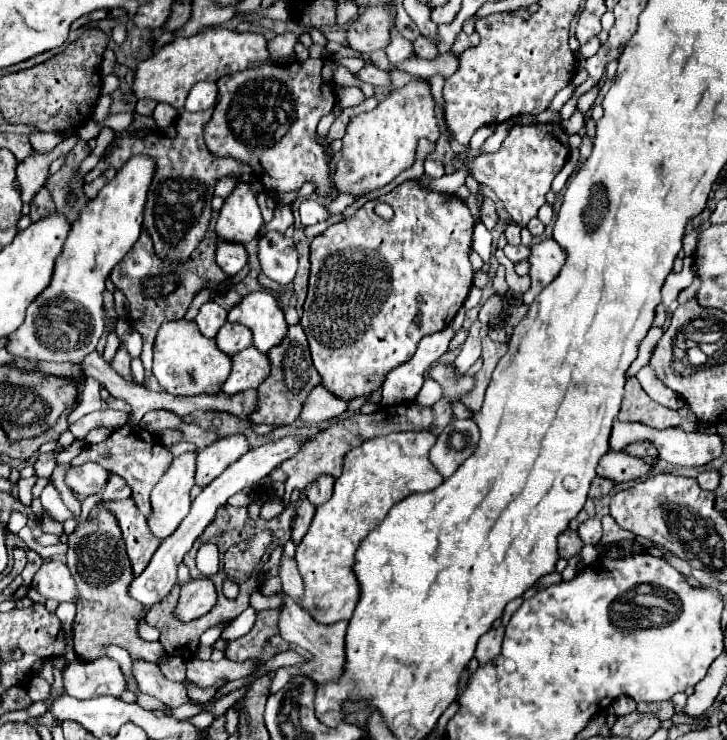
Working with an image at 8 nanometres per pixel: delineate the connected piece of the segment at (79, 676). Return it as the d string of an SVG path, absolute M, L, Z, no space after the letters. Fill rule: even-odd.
M65 632L65 668L63 686L65 694L89 700L99 696L119 696L125 690L125 678L119 664L111 658L101 658L97 662L79 662L69 648L69 632Z

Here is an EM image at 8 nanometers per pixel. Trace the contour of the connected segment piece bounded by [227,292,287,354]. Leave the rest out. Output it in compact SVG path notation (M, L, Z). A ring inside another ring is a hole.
M269 292L247 294L229 316L229 322L239 322L253 332L253 346L267 354L273 346L279 346L287 336L287 322L277 300Z

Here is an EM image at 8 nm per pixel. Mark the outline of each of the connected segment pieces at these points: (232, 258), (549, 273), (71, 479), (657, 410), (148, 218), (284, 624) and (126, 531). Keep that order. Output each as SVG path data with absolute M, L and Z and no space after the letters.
M217 238L217 250L215 250L215 260L219 264L219 268L229 274L235 276L243 270L243 266L247 264L247 252L241 244L237 242L225 242L221 238Z
M551 238L541 240L539 244L531 246L531 254L527 258L529 276L531 276L531 288L523 294L525 304L531 304L533 298L557 276L557 270L561 270L561 262L565 262L565 252L553 242Z
M83 464L83 466L77 466L77 468L69 468L67 470L67 486L79 496L79 498L87 498L91 494L99 494L101 488L105 486L109 478L109 472L103 470L101 466L97 464Z
M629 376L625 382L625 398L623 398L623 406L617 420L641 422L641 424L663 430L667 428L667 410L647 396L647 392L641 388L635 376Z
M158 103L153 112L153 118L158 128L165 129L177 119L177 136L167 138L165 134L161 134L157 130L143 134L143 138L133 136L133 134L129 136L127 132L115 132L111 152L103 160L99 160L95 170L91 170L85 176L85 182L93 182L107 168L123 168L123 164L129 158L133 158L135 154L151 156L157 162L153 182L147 192L143 226L151 234L155 254L165 262L173 262L173 264L187 262L191 252L197 248L197 244L205 236L209 220L211 220L211 198L213 198L213 188L215 188L217 180L221 180L225 176L241 178L245 182L253 180L253 170L247 164L243 164L235 158L215 158L207 150L205 140L203 140L203 126L205 126L205 122L209 122L211 114L213 114L213 108L209 108L205 112L183 112L177 118L178 112L173 106Z
M281 592L283 596L283 604L279 606L279 634L281 638L285 638L285 642L297 644L301 648L307 648L313 658L305 664L297 664L297 666L285 666L279 668L269 694L275 694L285 682L289 682L293 676L307 676L313 682L323 682L323 680L333 680L333 678L341 678L341 666L343 666L343 658L345 658L345 626L347 622L337 622L337 624L329 624L329 626L321 626L317 624L305 610L301 610L301 606L289 598L285 592Z
M133 498L117 500L117 502L103 502L101 506L109 506L109 510L113 510L123 532L133 576L139 576L145 570L149 558L153 556L153 550L157 550L161 542L157 542L157 538L149 534L147 530L149 526L145 526L145 516L133 504Z

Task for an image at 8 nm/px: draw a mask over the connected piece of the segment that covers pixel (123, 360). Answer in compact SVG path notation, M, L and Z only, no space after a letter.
M121 346L121 348L117 350L117 354L115 354L115 358L111 360L111 366L113 366L123 378L129 380L129 362L131 362L131 356L129 356L127 350Z

